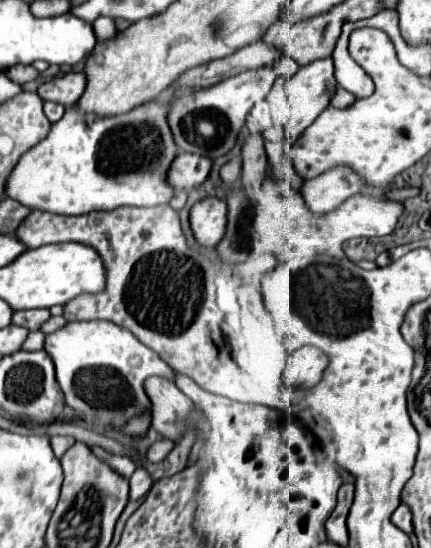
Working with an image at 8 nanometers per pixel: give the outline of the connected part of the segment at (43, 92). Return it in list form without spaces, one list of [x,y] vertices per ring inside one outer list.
[[[69,72],[69,74],[63,74],[59,78],[53,78],[45,84],[41,84],[37,94],[43,100],[59,102],[65,108],[69,108],[79,102],[81,94],[85,92],[85,86],[87,86],[87,78],[83,72]]]

